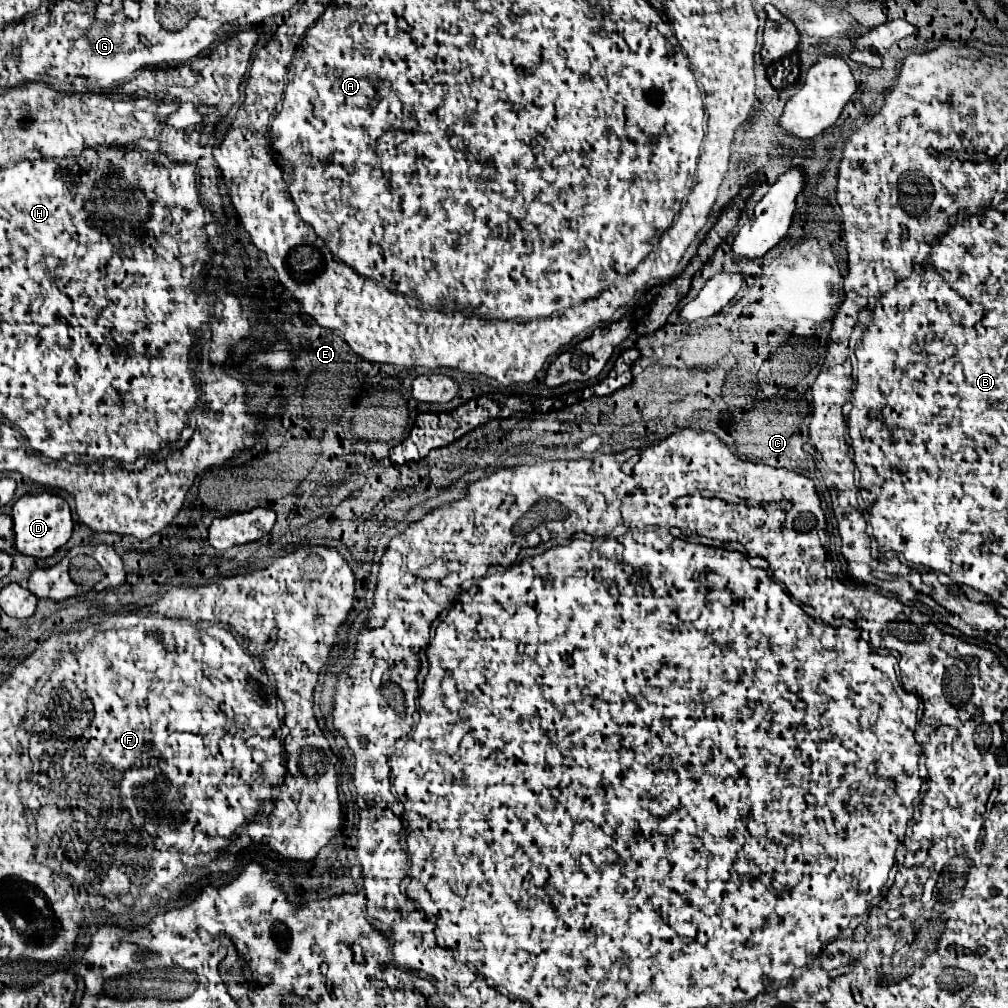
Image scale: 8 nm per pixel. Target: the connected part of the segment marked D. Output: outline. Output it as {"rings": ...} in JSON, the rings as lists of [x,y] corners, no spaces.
{"rings":[[[49,492],[25,494],[15,502],[11,516],[13,516],[13,530],[15,530],[15,548],[21,554],[47,558],[71,538],[73,520],[69,512],[69,504],[57,494],[49,494]]]}

